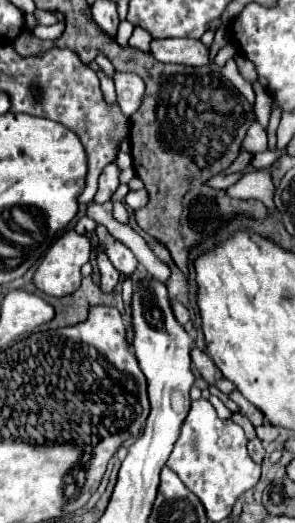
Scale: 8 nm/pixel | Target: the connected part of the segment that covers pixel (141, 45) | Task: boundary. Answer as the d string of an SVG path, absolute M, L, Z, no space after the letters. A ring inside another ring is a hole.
M136 26L134 32L132 32L132 36L130 36L130 40L128 40L128 46L134 48L134 50L148 52L148 44L150 44L150 40L152 40L152 36L150 36L146 30L142 30L142 28Z

